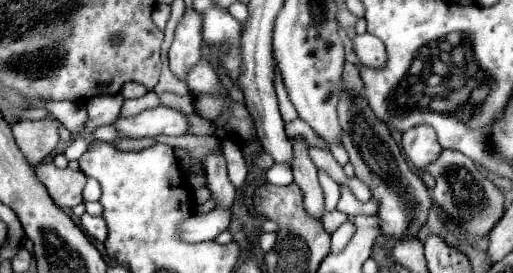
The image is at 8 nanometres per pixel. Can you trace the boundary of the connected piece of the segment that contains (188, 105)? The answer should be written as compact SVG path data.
M160 94L162 104L170 106L170 108L180 108L182 114L194 114L196 110L196 102L192 100L192 96L176 96L176 94Z

